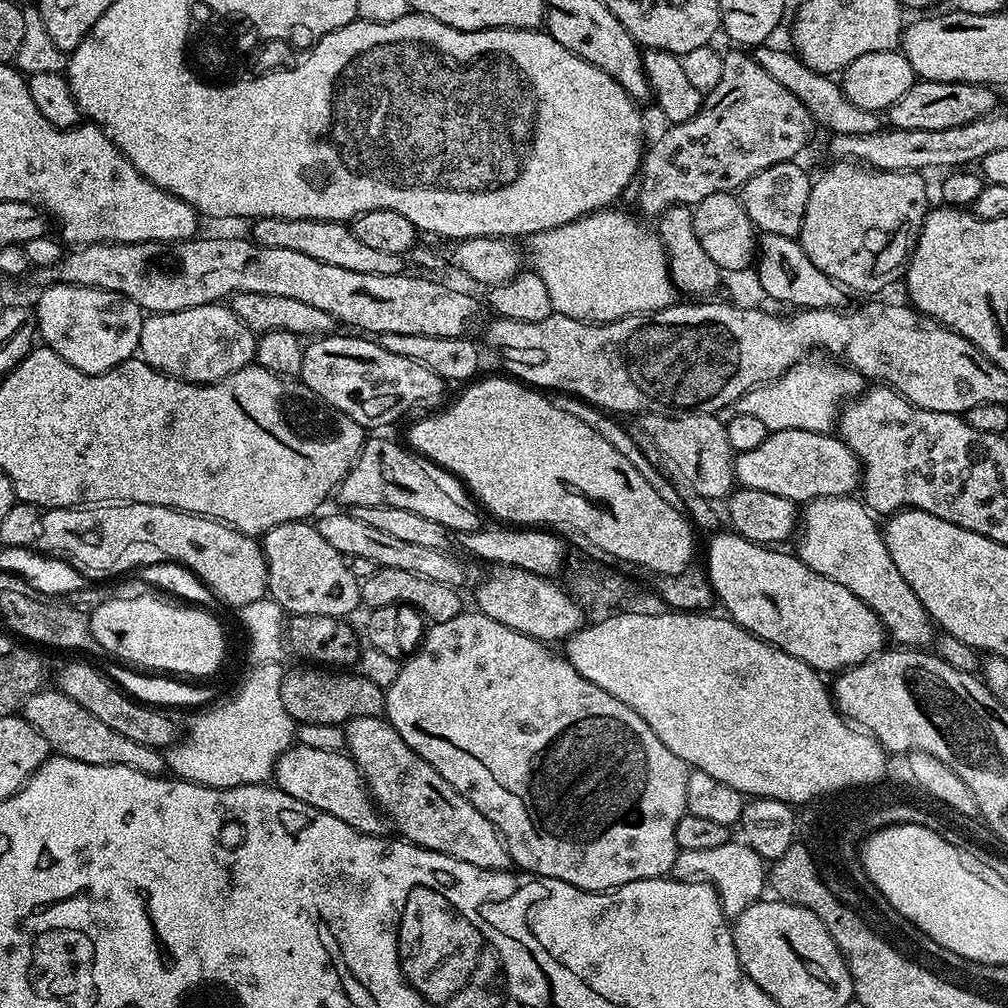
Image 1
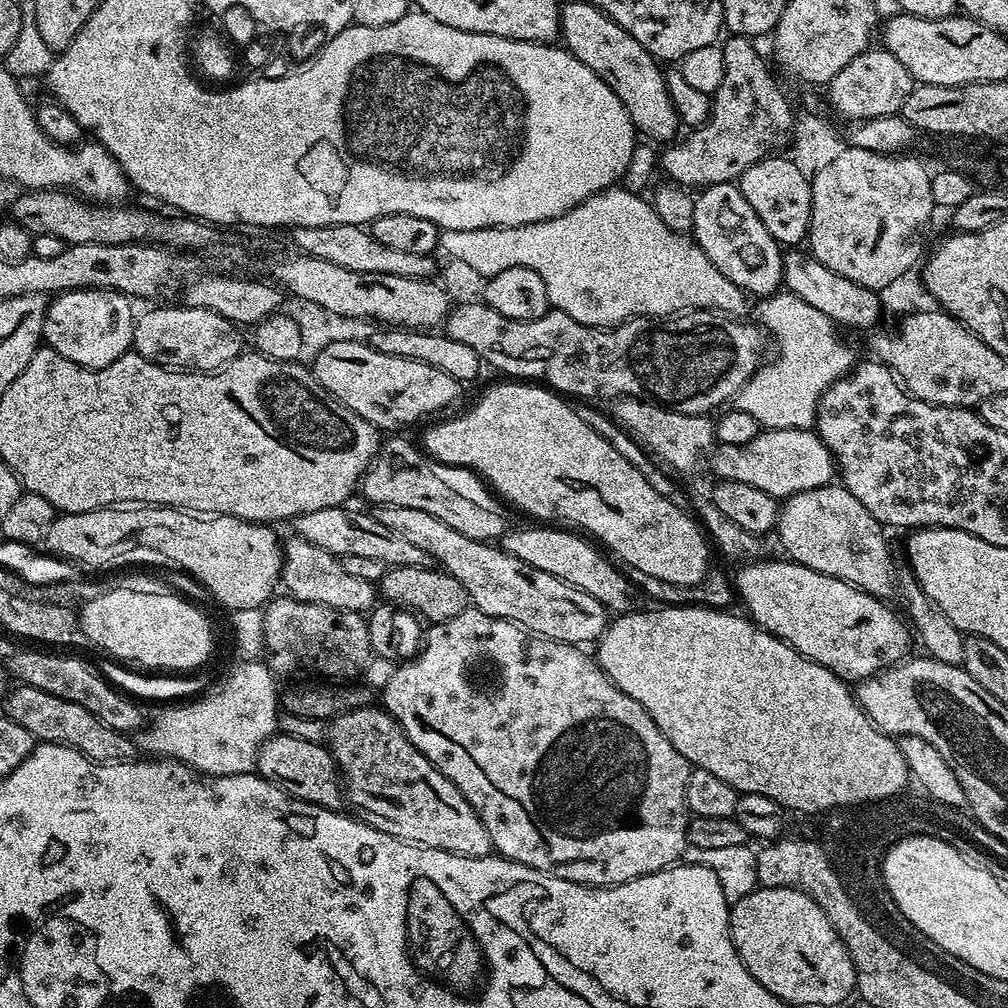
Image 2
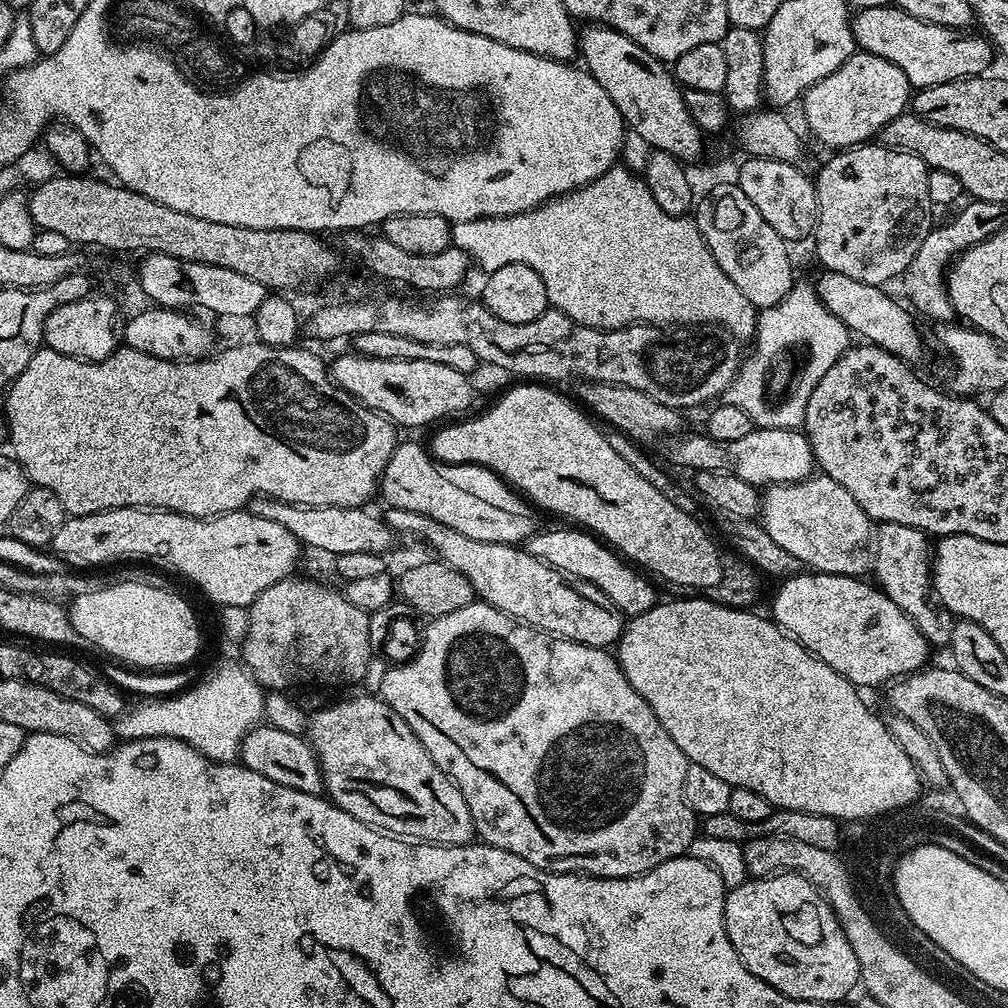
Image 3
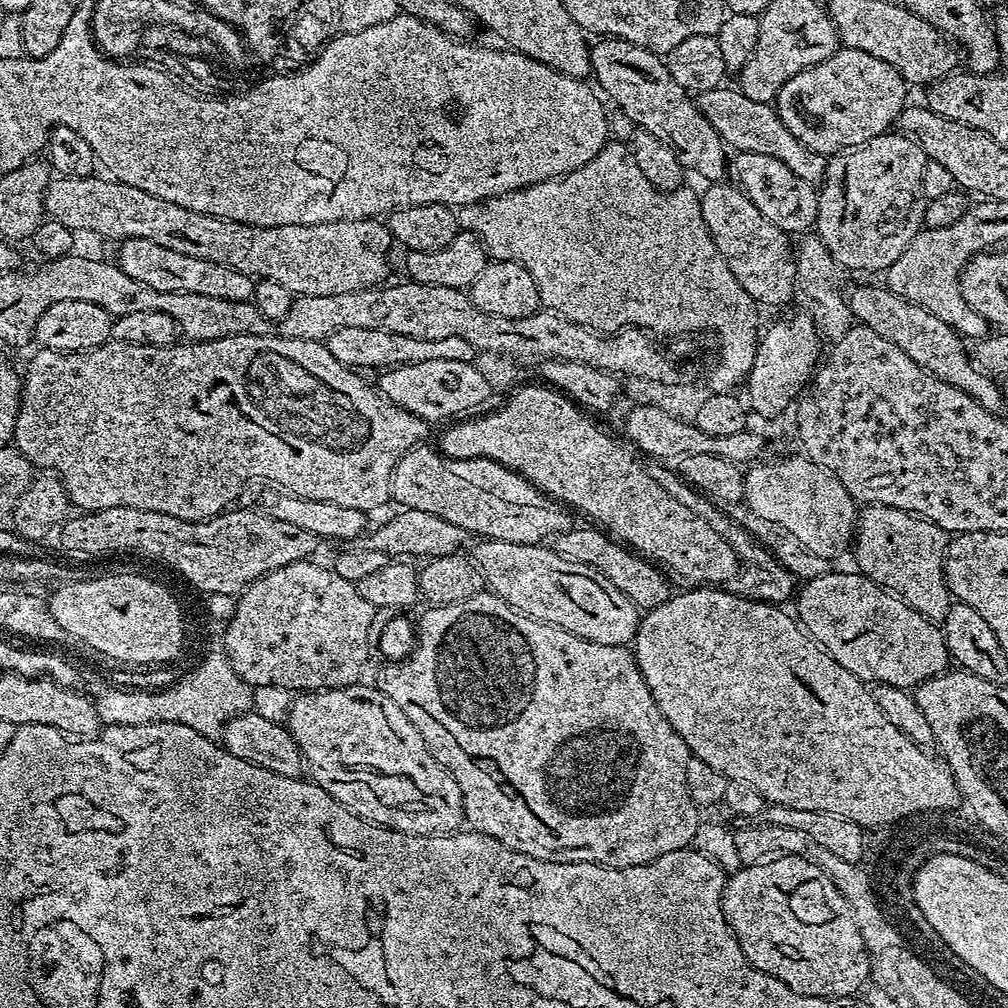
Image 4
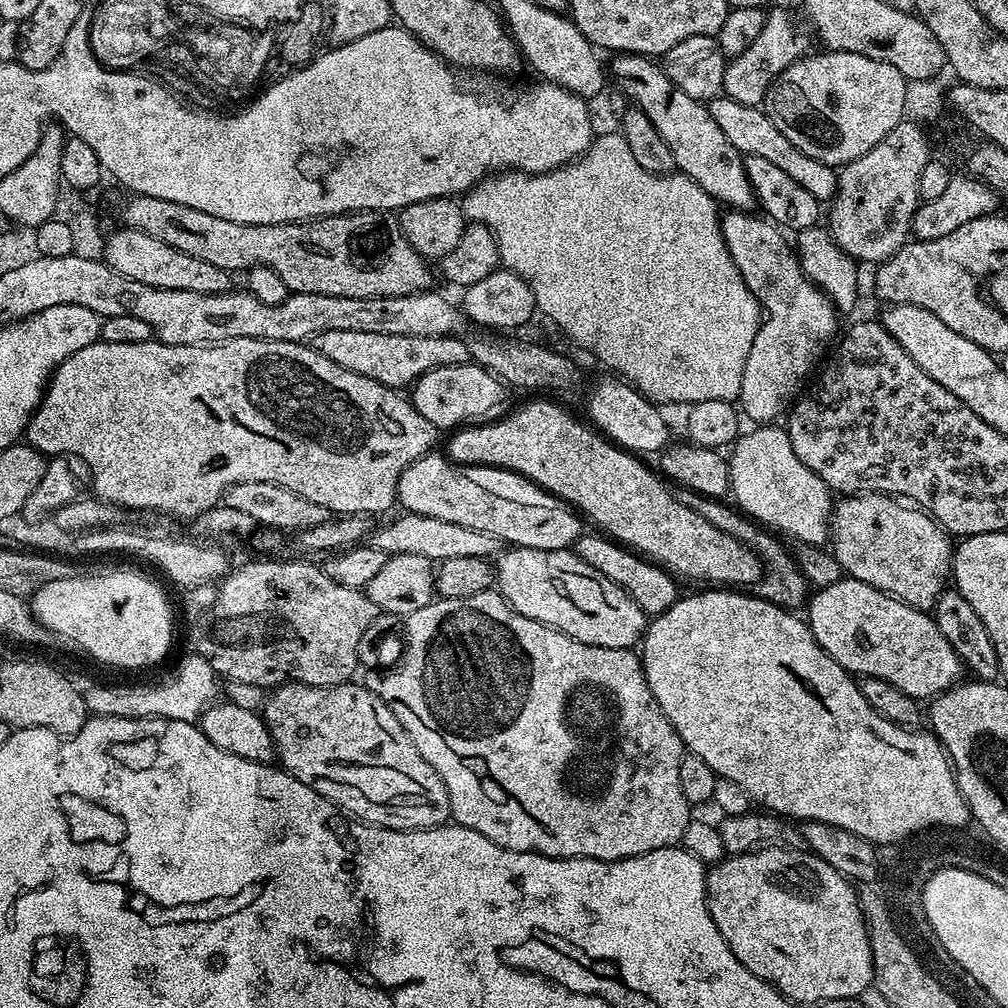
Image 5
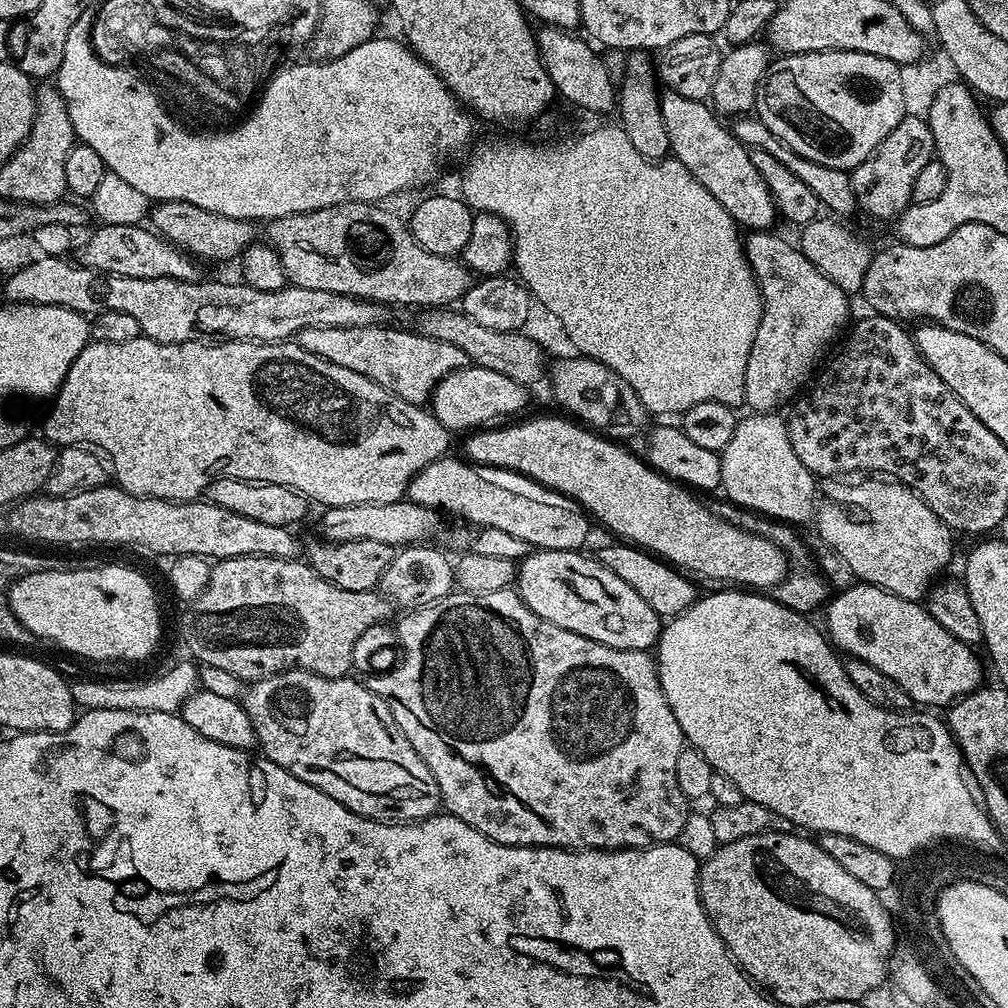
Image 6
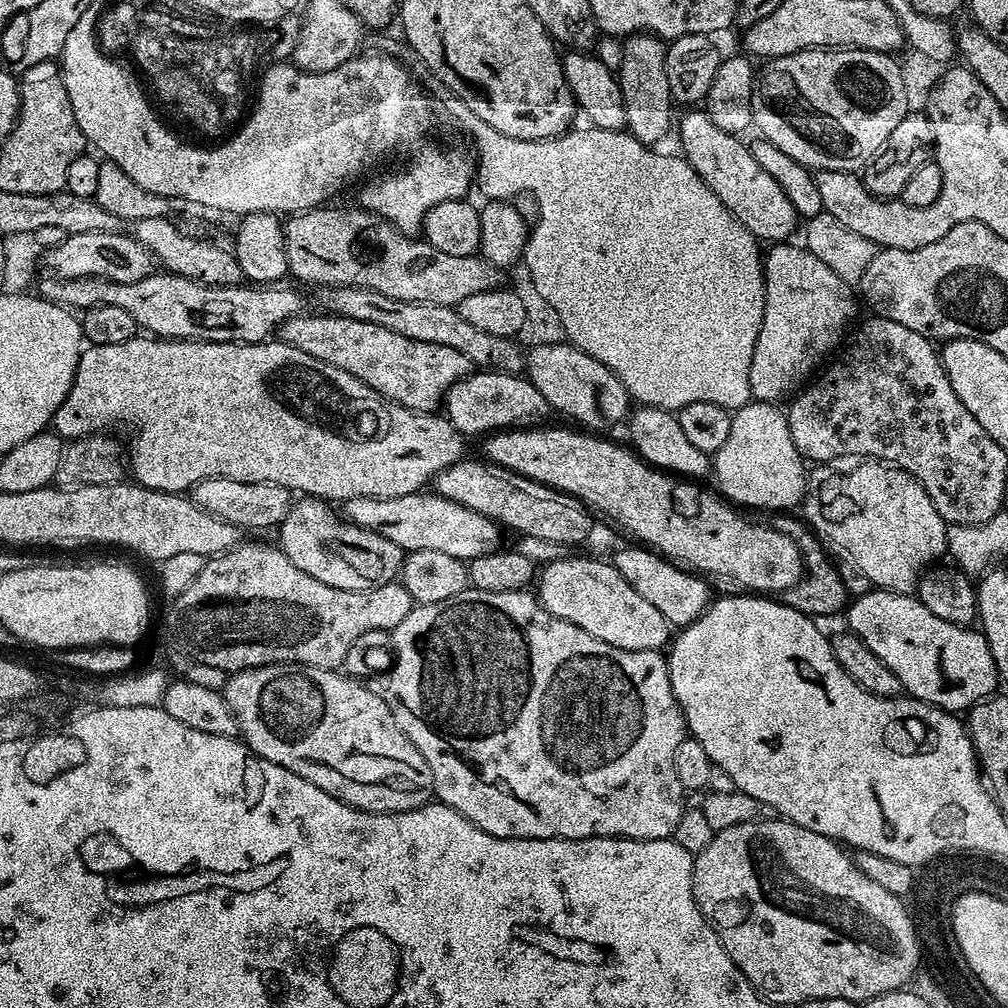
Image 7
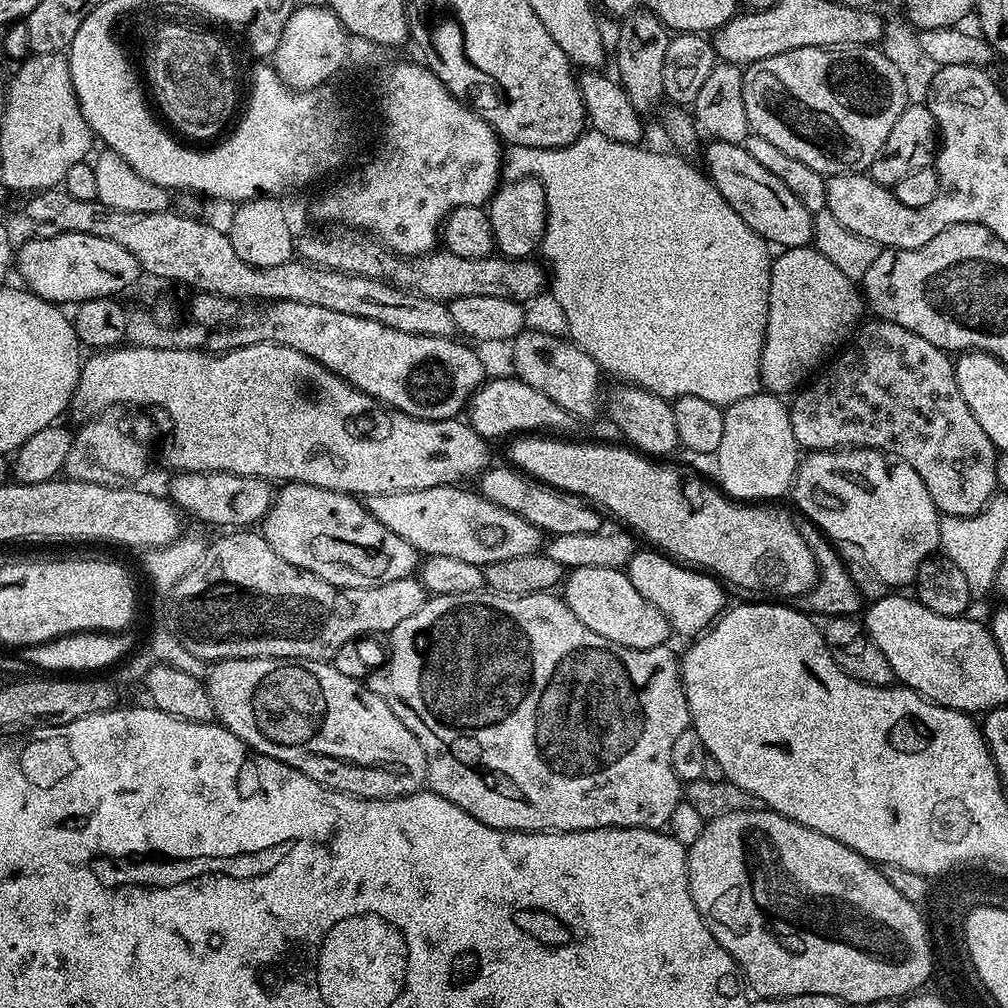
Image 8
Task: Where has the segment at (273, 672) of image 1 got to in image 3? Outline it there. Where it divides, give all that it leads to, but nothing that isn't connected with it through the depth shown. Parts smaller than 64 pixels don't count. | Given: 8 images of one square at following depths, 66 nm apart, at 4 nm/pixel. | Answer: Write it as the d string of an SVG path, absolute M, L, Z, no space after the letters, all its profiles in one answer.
M236 662L221 663L205 680L197 679L191 686L167 698L148 698L142 703L125 707L119 716L111 721L113 733L121 741L140 740L142 738L158 738L168 736L172 740L186 742L194 750L198 750L206 758L221 762L232 762L240 755L240 744L244 735L261 723L264 715L265 689L248 673L247 668Z

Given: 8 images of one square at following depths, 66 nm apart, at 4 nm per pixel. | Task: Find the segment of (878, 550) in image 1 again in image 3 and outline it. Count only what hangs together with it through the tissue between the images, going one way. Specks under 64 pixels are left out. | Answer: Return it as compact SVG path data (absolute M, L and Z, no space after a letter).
M813 474L796 484L765 487L760 516L770 538L798 558L805 569L859 577L871 569L874 559L873 521L869 520L862 506L854 502L851 494L828 476Z

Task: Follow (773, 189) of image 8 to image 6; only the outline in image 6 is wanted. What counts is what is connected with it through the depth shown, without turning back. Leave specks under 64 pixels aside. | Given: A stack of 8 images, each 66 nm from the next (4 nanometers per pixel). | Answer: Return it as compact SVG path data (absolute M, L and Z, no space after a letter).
M665 91L660 98L660 109L674 159L722 202L726 214L730 214L741 229L771 229L772 223L778 220L776 203L766 182L758 170L754 170L751 151L744 147L735 131L729 125L727 128L724 125L727 123L705 101L682 98L677 92Z

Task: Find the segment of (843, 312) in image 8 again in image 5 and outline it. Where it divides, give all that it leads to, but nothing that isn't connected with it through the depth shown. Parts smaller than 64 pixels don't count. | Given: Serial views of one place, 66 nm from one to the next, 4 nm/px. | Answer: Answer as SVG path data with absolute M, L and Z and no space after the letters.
M748 210L725 211L720 218L720 229L722 238L726 242L726 250L730 250L730 258L734 258L734 266L738 266L738 274L742 274L746 286L759 302L764 315L758 334L754 334L754 346L750 346L750 354L746 357L746 370L742 370L742 390L738 401L739 411L747 419L749 416L753 420L751 422L753 425L763 426L775 421L777 419L775 416L783 417L789 411L790 405L801 395L805 387L804 379L808 375L809 377L813 375L812 367L816 363L819 365L825 359L830 345L838 336L838 331L836 332L838 310L827 294L808 279L789 237L787 240L784 237L787 235L763 215L752 215L756 214Z

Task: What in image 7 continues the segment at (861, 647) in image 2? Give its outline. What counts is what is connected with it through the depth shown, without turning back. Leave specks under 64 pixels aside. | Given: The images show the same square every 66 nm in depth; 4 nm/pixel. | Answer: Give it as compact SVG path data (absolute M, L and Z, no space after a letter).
M871 590L849 603L847 616L847 631L853 632L865 646L874 650L874 654L878 654L878 658L882 658L886 666L890 666L890 670L894 670L904 692L913 700L960 714L997 691L994 654L990 654L983 631L946 622L946 618L930 614L915 595Z

